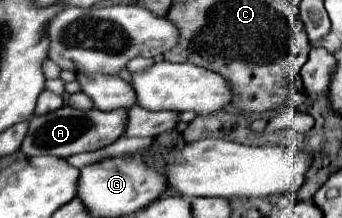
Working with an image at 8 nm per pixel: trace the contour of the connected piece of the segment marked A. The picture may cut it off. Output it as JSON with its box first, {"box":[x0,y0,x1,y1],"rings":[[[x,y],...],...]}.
{"box":[21,106,127,158],"rings":[[[63,106],[59,110],[41,114],[41,116],[33,116],[29,120],[29,130],[27,136],[21,144],[21,152],[25,156],[57,156],[57,158],[65,158],[71,154],[79,154],[79,152],[91,152],[91,150],[99,150],[105,148],[107,144],[115,142],[123,130],[125,130],[125,120],[127,120],[127,110],[111,110],[111,112],[103,112],[103,110],[75,110],[71,106]]]}

